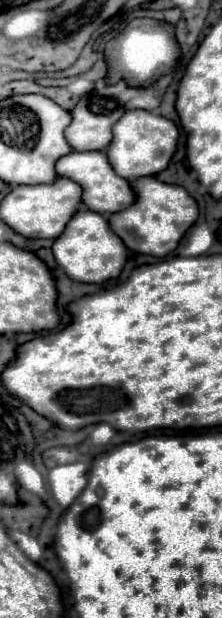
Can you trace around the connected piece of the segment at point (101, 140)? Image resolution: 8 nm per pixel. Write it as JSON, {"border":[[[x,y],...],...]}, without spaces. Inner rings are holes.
{"border":[[[120,80],[116,84],[106,84],[98,90],[92,90],[90,94],[82,96],[80,102],[76,104],[76,108],[70,112],[72,114],[72,122],[66,130],[66,140],[72,146],[72,150],[80,150],[80,152],[88,152],[88,150],[108,150],[110,142],[112,142],[112,126],[124,116],[126,112],[126,104],[124,104],[124,92],[126,92],[126,82]]]}

